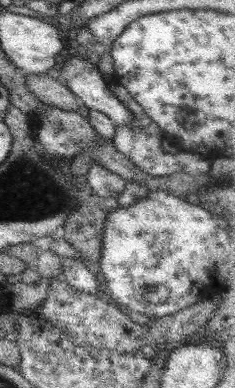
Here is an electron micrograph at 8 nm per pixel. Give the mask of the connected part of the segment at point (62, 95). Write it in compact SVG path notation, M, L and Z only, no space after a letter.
M45 73L27 75L24 80L26 89L46 106L54 106L62 111L77 111L81 102L64 87L58 78L51 78Z

